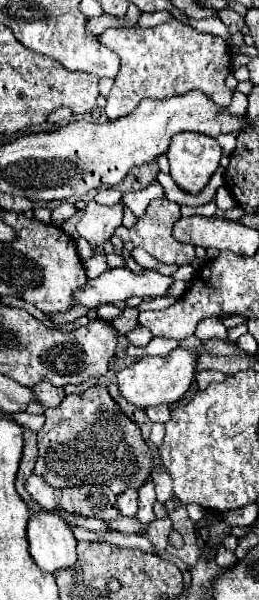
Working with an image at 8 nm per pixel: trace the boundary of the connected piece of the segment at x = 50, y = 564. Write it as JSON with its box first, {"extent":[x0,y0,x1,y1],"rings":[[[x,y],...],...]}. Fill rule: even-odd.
{"extent":[26,513,76,573],"rings":[[[32,513],[26,529],[30,555],[42,571],[56,573],[76,563],[76,539],[66,521],[54,513]]]}

